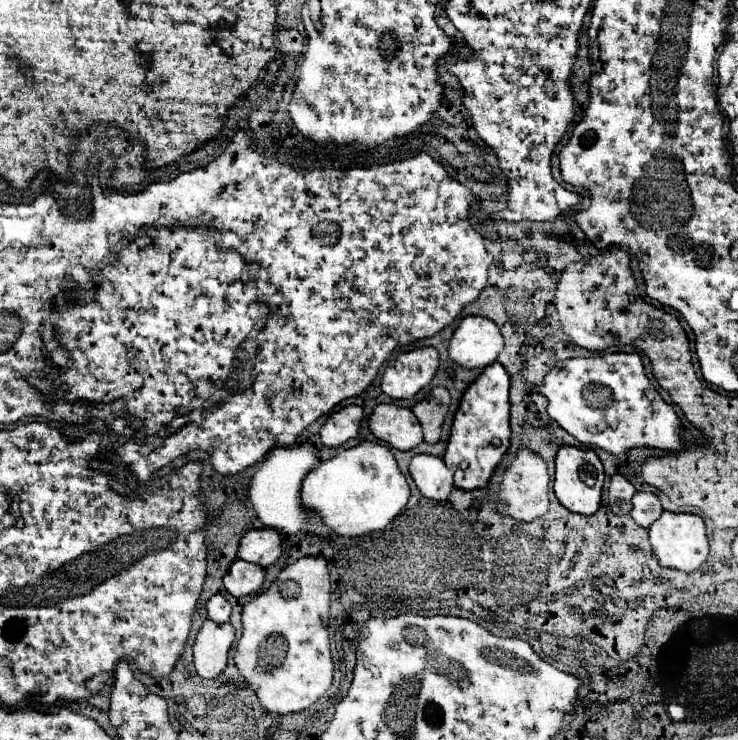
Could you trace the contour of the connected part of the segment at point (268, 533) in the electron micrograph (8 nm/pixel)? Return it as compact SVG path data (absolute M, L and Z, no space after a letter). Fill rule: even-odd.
M272 528L248 530L240 540L238 558L266 568L278 560L280 550L282 550L280 542L282 542L280 534Z

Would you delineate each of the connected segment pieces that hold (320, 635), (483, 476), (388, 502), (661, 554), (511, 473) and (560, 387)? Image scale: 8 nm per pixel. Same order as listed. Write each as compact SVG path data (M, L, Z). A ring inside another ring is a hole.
M304 556L286 566L268 590L242 606L244 632L234 662L268 712L302 712L330 688L334 664L326 630L328 608L330 580L322 556Z
M500 362L490 364L482 374L464 390L454 424L450 430L448 446L444 452L444 462L454 470L454 486L462 490L474 490L488 484L494 468L500 464L502 456L510 446L510 376ZM466 462L466 468L460 468Z
M362 442L354 448L338 452L334 458L320 462L302 484L302 502L318 512L326 526L340 536L364 536L384 530L394 516L408 504L410 488L392 452L382 444Z
M662 512L662 516L648 528L648 532L650 532L652 550L658 556L660 566L676 568L676 570L682 570L682 572L694 572L708 558L706 526L704 526L704 520L696 514Z
M520 448L514 456L514 460L508 464L508 468L502 474L502 482L498 488L498 500L496 500L496 512L510 516L520 522L530 522L548 512L548 468L546 462L532 450Z
M610 352L590 358L570 358L552 368L540 394L548 400L548 416L584 446L598 446L610 454L632 448L682 448L682 426L670 404L650 384L638 354Z

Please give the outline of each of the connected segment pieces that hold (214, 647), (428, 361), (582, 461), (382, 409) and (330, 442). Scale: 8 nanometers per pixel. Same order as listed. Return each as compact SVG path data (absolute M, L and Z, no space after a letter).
M204 620L194 640L194 668L202 678L216 678L226 668L228 650L234 642L234 626L230 622L216 624Z
M424 346L396 356L382 374L382 392L390 398L414 398L420 388L430 384L438 368L438 350Z
M562 446L556 456L556 480L554 480L554 492L556 498L570 510L578 514L594 514L600 508L600 496L602 496L602 484L604 484L604 470L602 462L590 448L574 448L574 446Z
M378 404L368 420L368 426L378 440L388 442L396 450L412 450L424 440L418 418L410 408L402 406Z
M344 406L342 410L330 414L326 424L320 430L324 446L340 446L354 438L360 430L364 410L360 406Z

